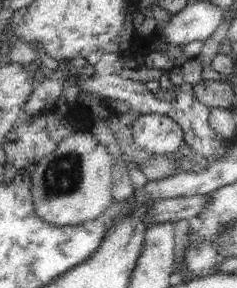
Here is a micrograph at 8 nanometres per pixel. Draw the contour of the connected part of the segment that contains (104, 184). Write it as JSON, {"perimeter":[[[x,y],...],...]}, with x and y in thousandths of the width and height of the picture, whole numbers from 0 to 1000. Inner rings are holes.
{"perimeter":[[[380,451],[270,479],[131,587],[135,688],[152,743],[219,785],[329,785],[414,757],[477,694],[468,583],[489,559]]]}

